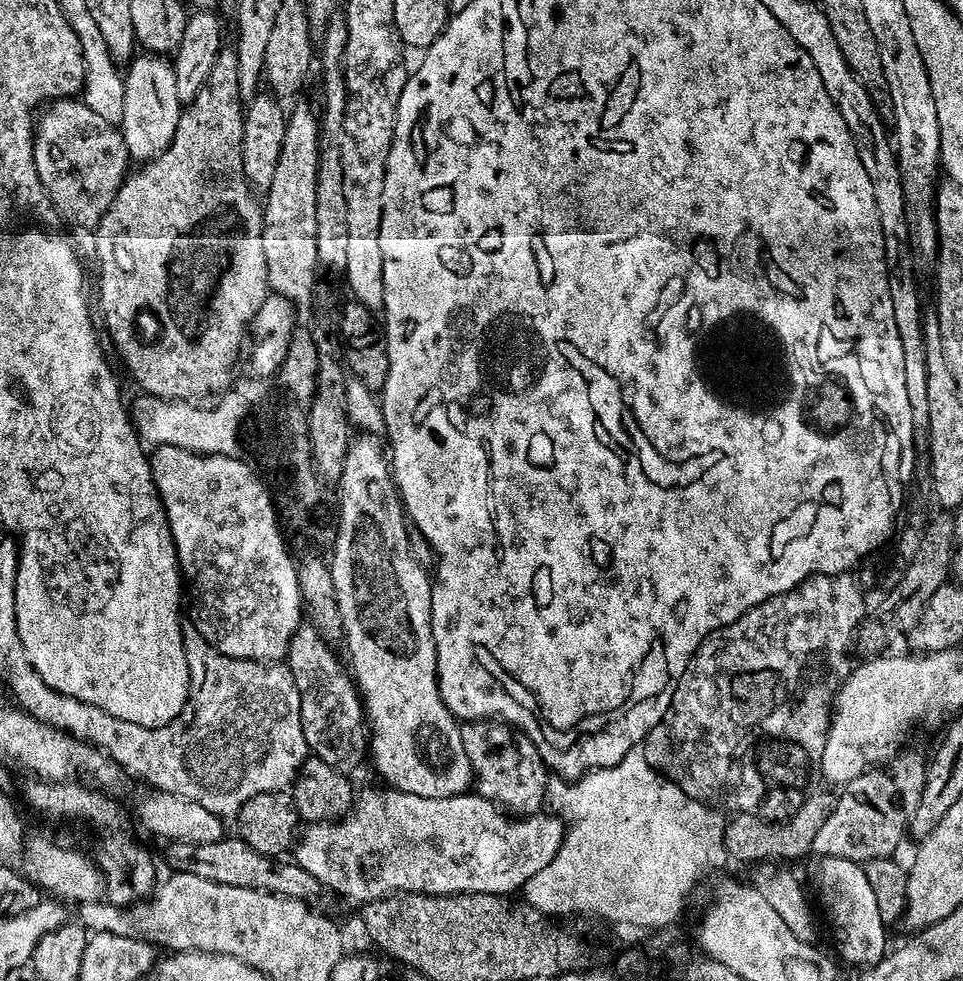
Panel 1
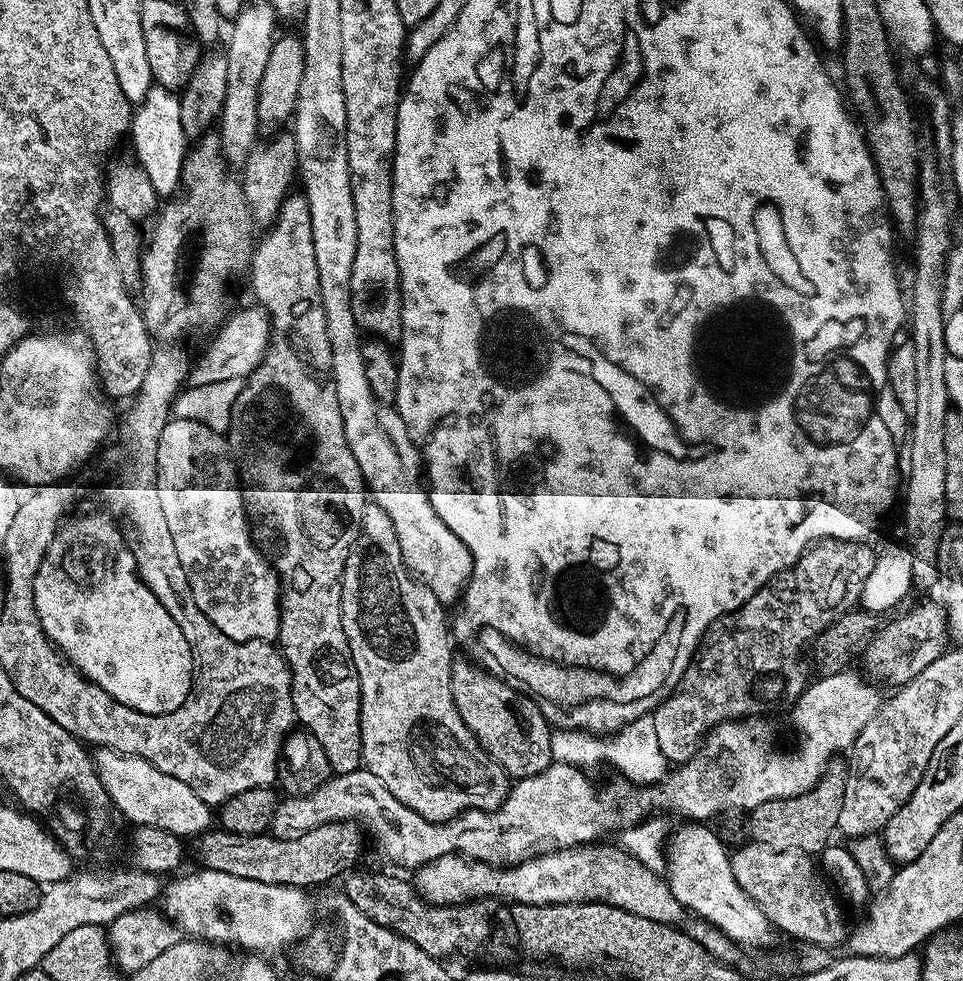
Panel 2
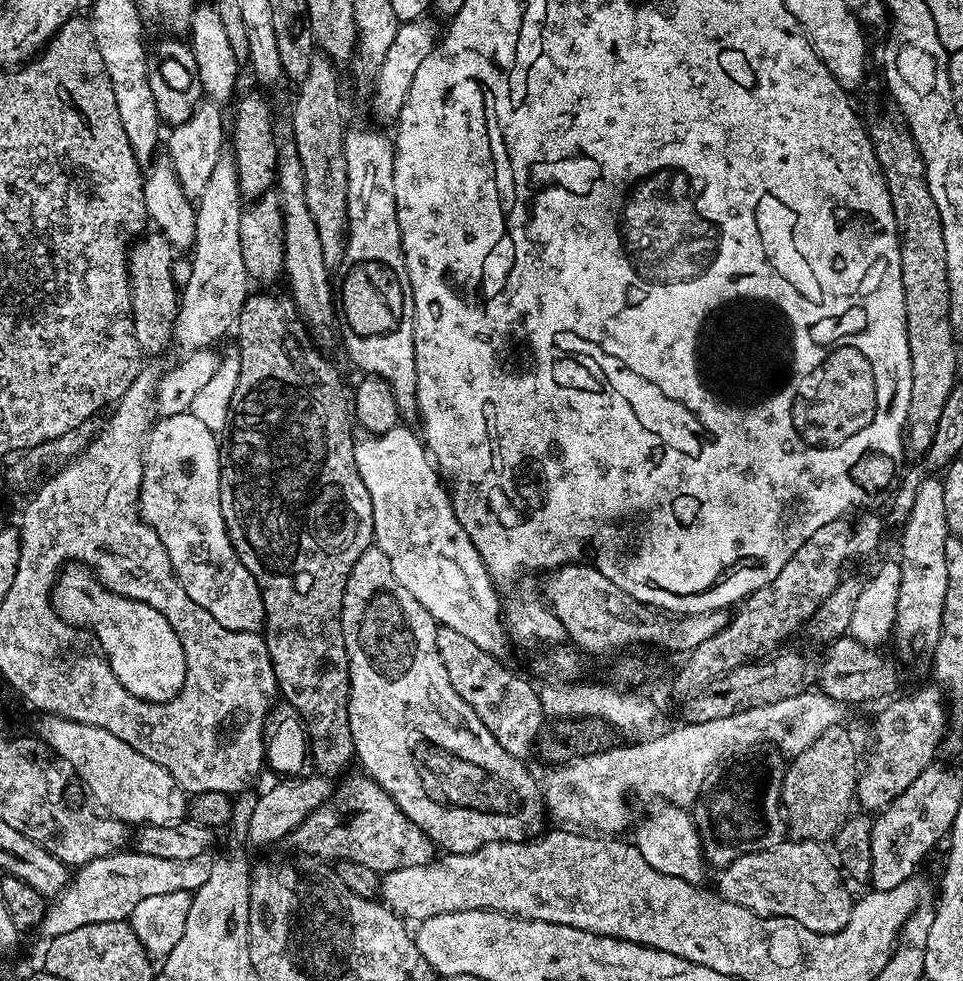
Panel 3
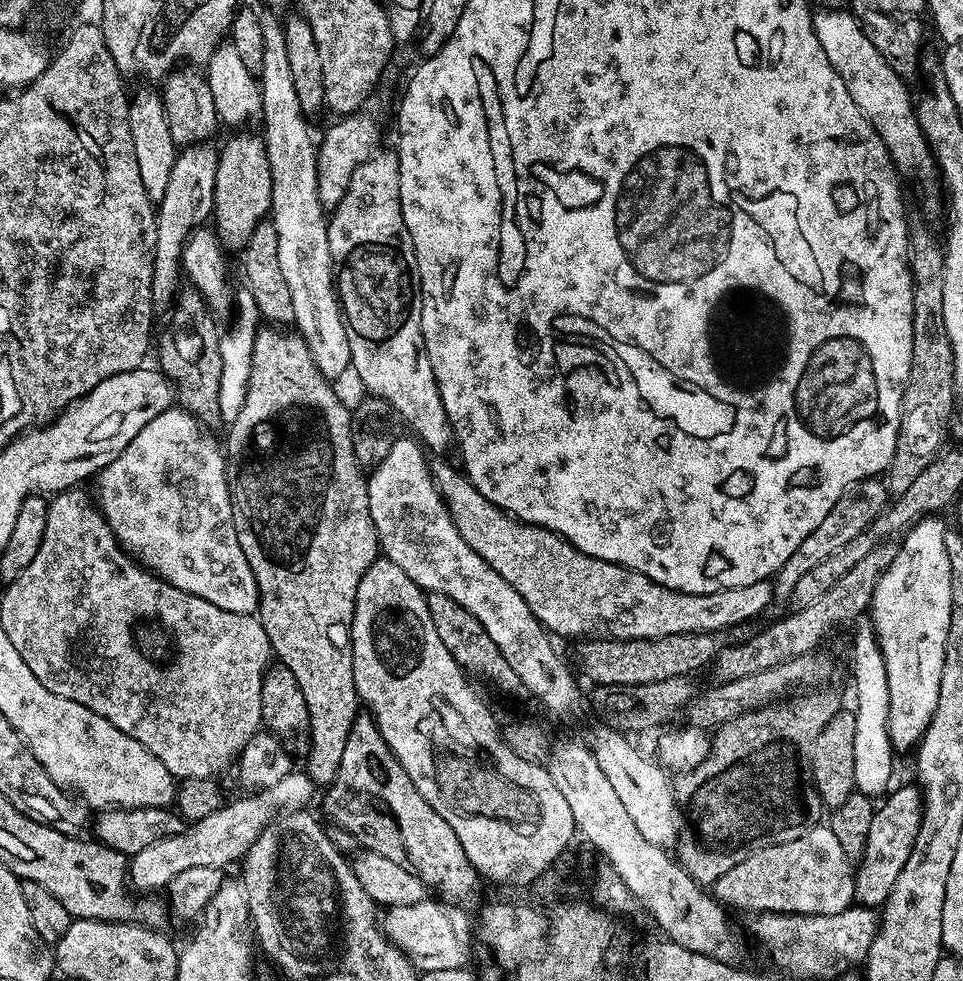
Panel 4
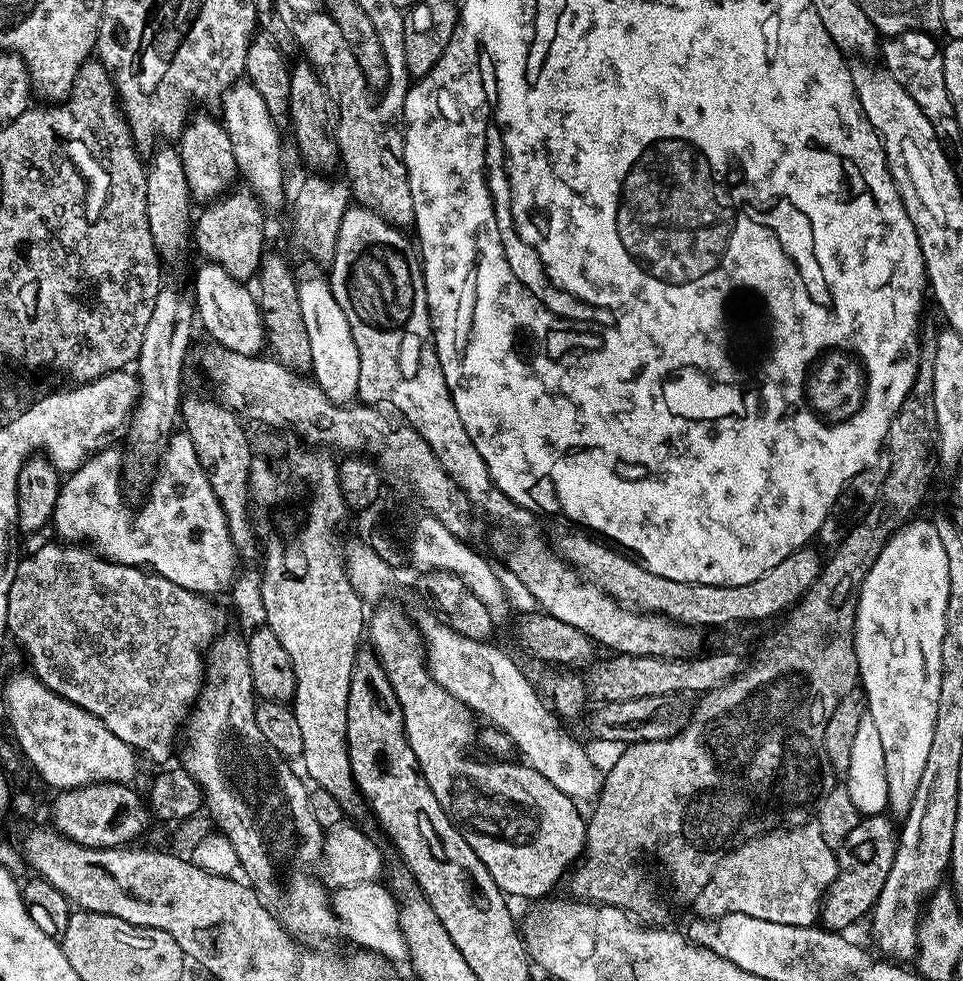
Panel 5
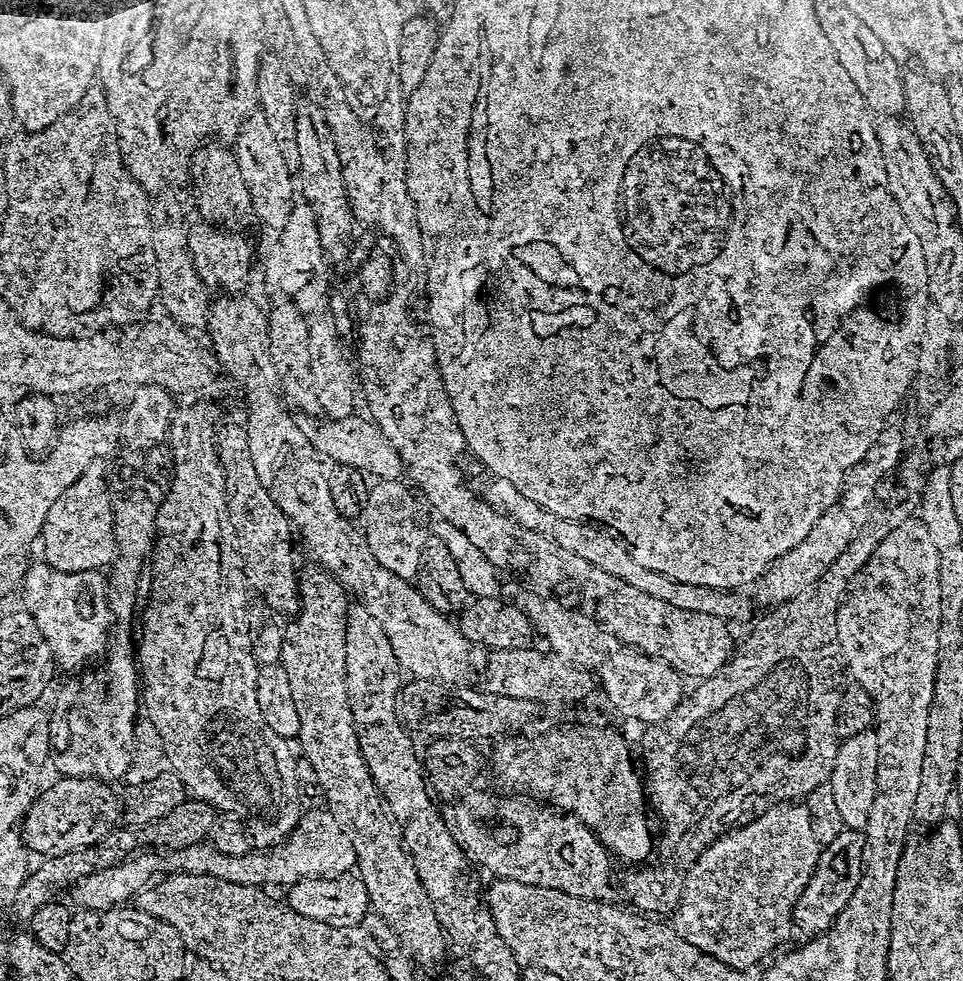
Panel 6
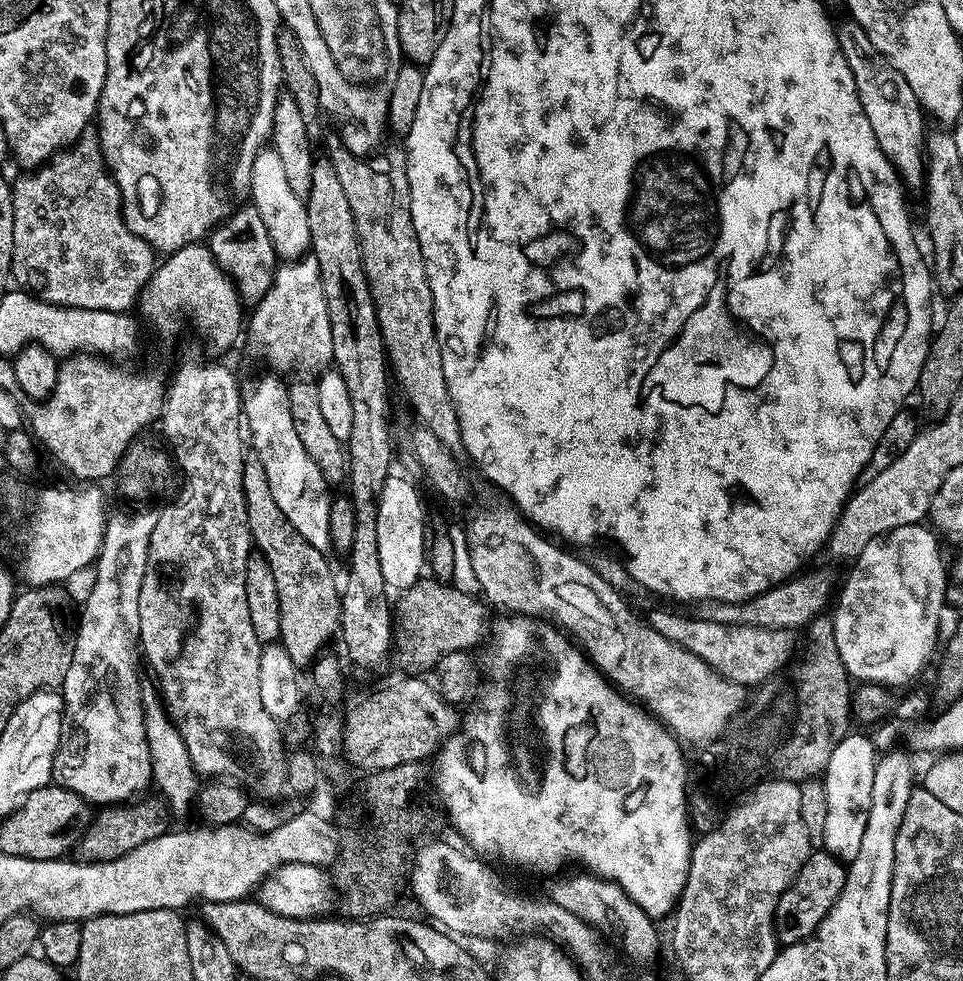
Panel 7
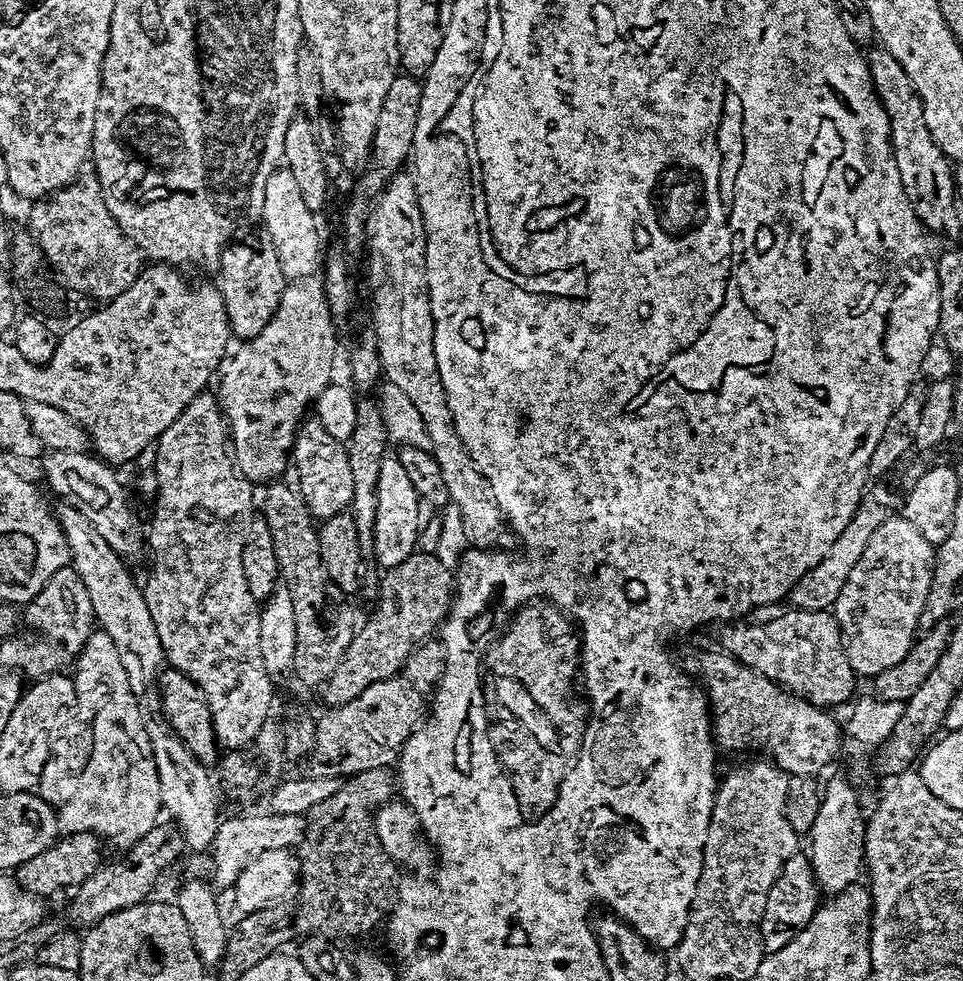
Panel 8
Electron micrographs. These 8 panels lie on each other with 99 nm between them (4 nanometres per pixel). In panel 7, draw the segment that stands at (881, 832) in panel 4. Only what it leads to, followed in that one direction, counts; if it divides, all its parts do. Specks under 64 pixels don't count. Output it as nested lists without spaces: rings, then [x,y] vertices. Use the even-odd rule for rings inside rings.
[[[813,851],[802,866],[802,870],[798,870],[794,882],[776,903],[772,925],[776,928],[776,939],[781,945],[797,944],[816,931],[822,918],[826,918],[830,906],[834,906],[838,894],[842,894],[842,886],[846,882],[847,873],[847,867],[831,852]]]

